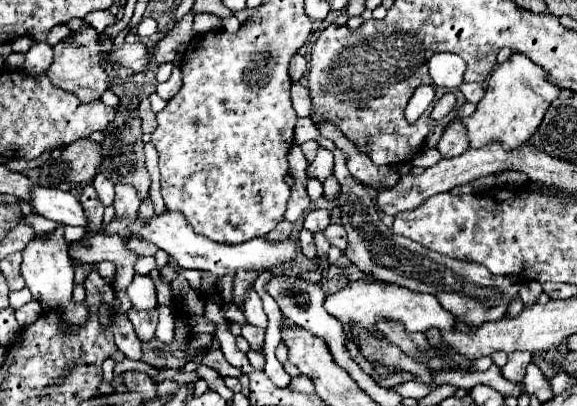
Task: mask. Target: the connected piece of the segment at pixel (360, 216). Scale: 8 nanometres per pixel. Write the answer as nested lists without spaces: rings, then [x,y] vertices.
[[[318,129],[313,137],[315,139],[307,139],[307,141],[315,140],[320,146],[325,147],[335,155],[335,173],[333,175],[341,183],[341,195],[339,195],[341,225],[345,227],[345,231],[349,235],[349,247],[347,247],[345,255],[351,259],[353,265],[357,265],[363,273],[373,275],[377,279],[399,283],[401,287],[407,287],[411,291],[435,295],[447,311],[451,311],[459,321],[463,321],[471,327],[479,327],[487,321],[499,321],[507,315],[507,305],[519,295],[517,277],[493,275],[477,263],[445,257],[441,253],[425,249],[423,245],[419,245],[411,239],[395,235],[379,219],[379,213],[375,209],[369,187],[359,183],[347,171],[345,157],[333,141],[322,137]]]

